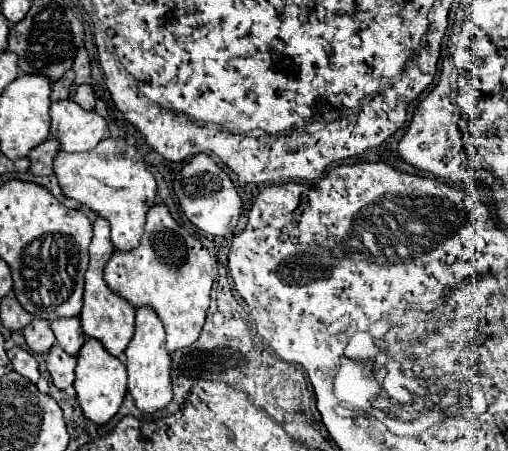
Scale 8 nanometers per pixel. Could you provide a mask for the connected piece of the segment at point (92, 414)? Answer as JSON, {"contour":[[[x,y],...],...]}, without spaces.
{"contour":[[[91,338],[79,350],[73,386],[77,390],[77,400],[83,410],[83,416],[95,424],[107,424],[117,414],[127,394],[127,368],[121,360],[107,354],[99,340]]]}

